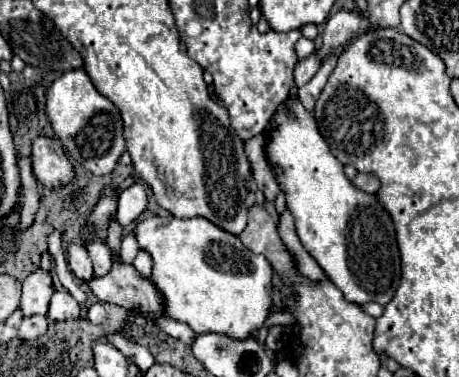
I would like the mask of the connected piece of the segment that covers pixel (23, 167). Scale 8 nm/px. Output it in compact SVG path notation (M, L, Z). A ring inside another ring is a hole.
M20 159L20 179L22 179L22 217L20 217L20 229L26 229L34 223L34 215L38 211L38 189L36 189L36 177L32 173L32 167L28 159Z

